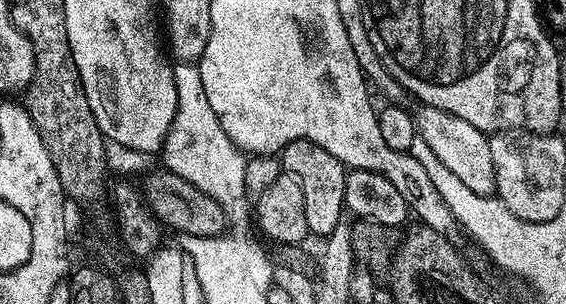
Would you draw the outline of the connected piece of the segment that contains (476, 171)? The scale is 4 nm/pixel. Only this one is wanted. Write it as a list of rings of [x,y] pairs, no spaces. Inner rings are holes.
[[[424,105],[421,110],[421,113],[415,114],[416,131],[429,144],[434,155],[438,155],[438,159],[446,163],[446,168],[458,180],[466,183],[466,187],[470,187],[474,195],[493,196],[496,191],[496,168],[489,134],[478,131],[478,127],[466,123],[466,119],[458,119],[458,115],[450,115],[438,107]]]

